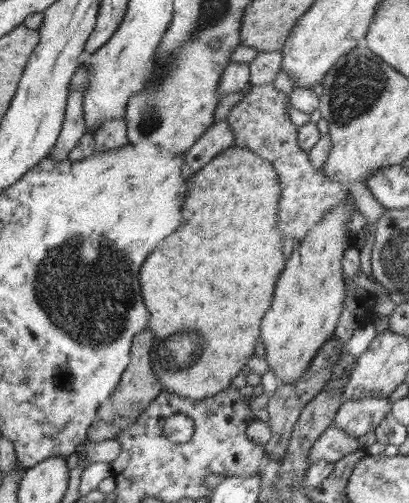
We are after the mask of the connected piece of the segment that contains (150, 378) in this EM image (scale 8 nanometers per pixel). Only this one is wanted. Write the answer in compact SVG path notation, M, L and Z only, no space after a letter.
M144 331L136 335L131 343L130 363L124 370L119 384L110 394L108 401L100 405L96 418L88 429L86 440L90 442L103 442L114 440L124 429L128 429L136 418L144 413L144 409L163 390L163 385L157 380L156 374L151 366L152 333Z

